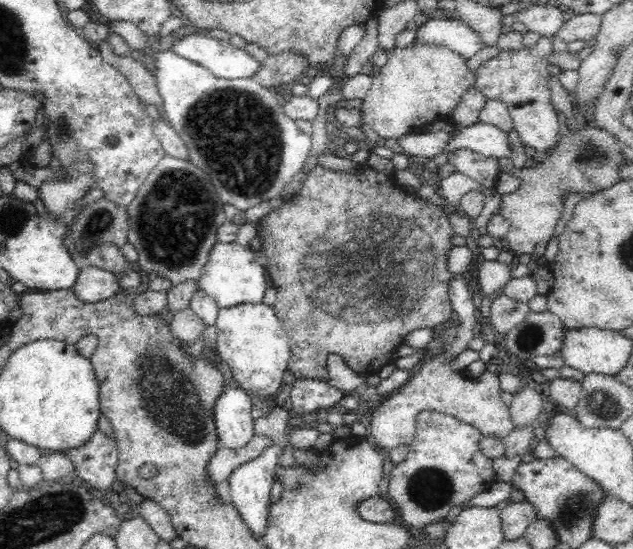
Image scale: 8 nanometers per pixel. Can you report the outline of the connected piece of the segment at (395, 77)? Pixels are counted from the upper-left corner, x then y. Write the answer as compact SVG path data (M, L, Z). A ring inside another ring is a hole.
M416 42L406 47L396 47L387 64L373 77L371 87L362 99L360 117L363 128L369 135L395 140L413 130L424 130L426 126L452 116L455 104L460 102L468 87L474 84L475 74L468 68L466 59L444 47L430 47Z

